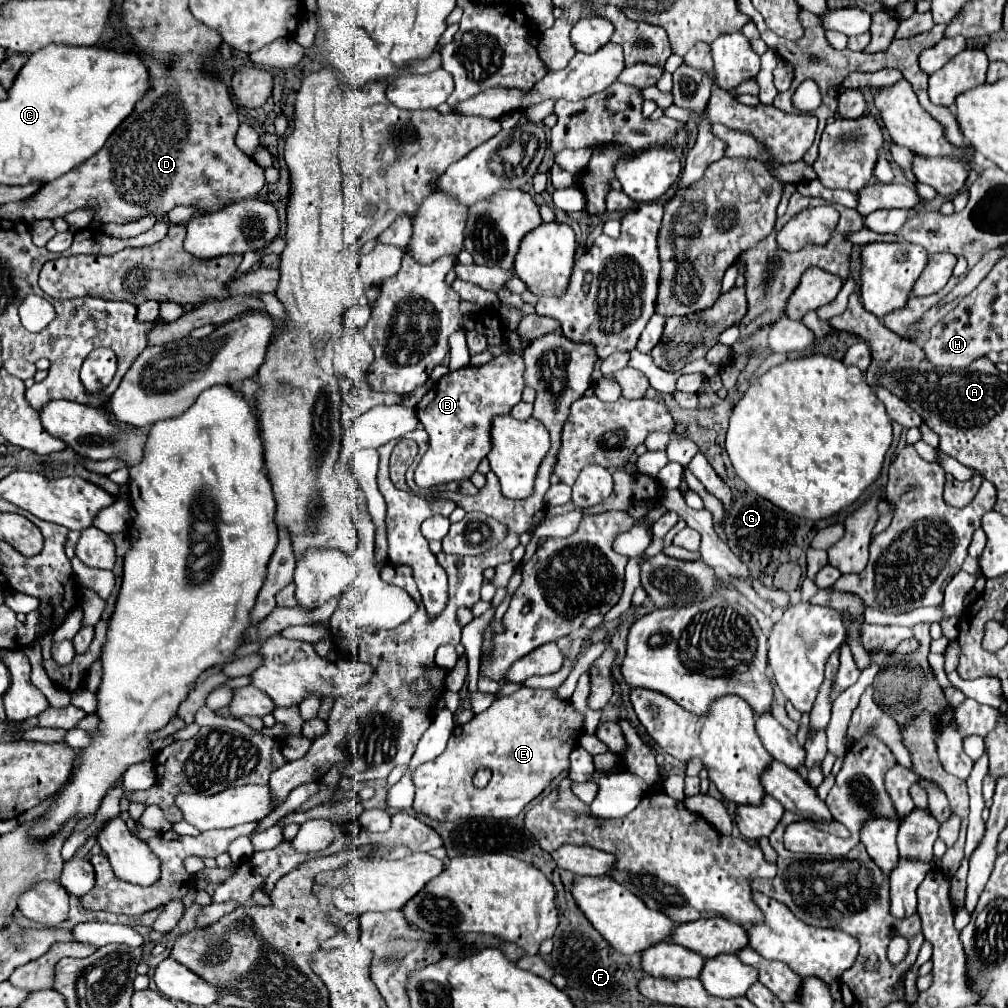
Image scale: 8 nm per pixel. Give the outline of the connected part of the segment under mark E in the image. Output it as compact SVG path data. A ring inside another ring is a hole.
M521 688L505 698L495 700L485 712L475 715L475 718L465 726L455 726L447 748L433 762L425 762L415 768L411 780L415 784L415 802L413 810L423 812L435 820L455 820L455 818L513 818L517 816L533 798L537 798L543 788L569 768L569 754L577 744L581 734L583 716L573 710L569 700L555 698L555 690L533 690ZM477 770L491 770L491 780L485 788L477 788L473 784L473 776Z

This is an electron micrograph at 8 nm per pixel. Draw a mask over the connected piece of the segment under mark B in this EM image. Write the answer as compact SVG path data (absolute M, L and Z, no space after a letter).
M505 352L499 358L493 358L491 362L483 364L483 366L467 366L457 372L449 372L433 386L433 390L429 390L423 396L423 400L417 404L417 416L419 416L419 422L423 424L425 432L429 434L429 448L415 470L415 482L421 488L431 488L435 484L443 484L443 482L447 484L453 480L471 478L471 474L477 470L479 460L485 458L487 450L491 448L489 446L491 418L495 418L495 414L509 414L511 408L521 400L523 372L525 372L523 356Z

